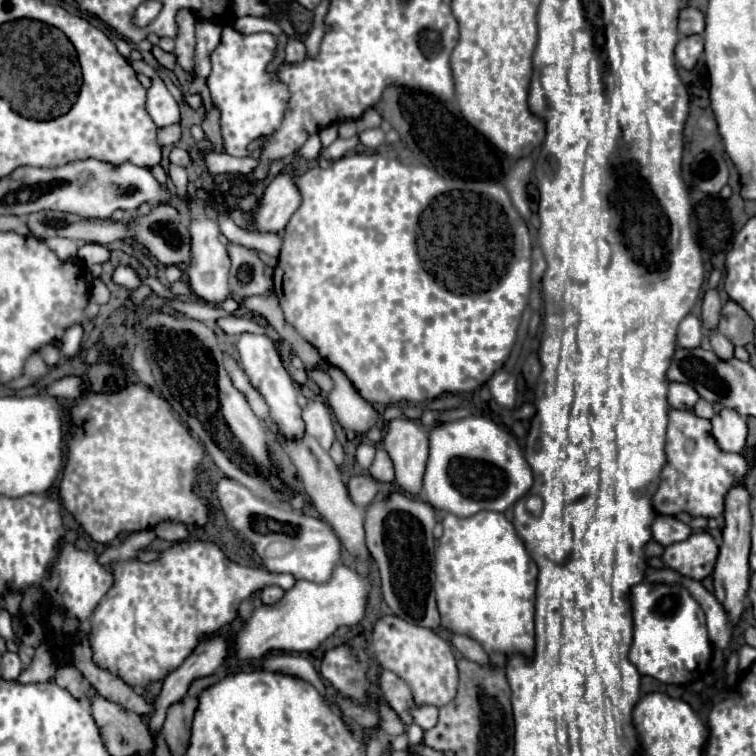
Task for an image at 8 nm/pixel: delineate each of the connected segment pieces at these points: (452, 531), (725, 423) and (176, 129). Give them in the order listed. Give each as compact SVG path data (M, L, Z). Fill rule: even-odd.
M482 510L468 518L446 514L442 526L444 526L444 534L440 538L438 550L435 551L432 560L432 570L436 576L434 593L442 616L442 628L450 634L462 634L476 640L478 644L482 644L482 648L488 654L500 652L504 656L522 654L524 658L532 658L538 566L528 556L524 542L516 534L512 522L508 522L506 516L500 512Z
M722 408L712 418L712 432L724 452L742 452L746 446L748 426L734 408Z
M172 124L158 130L158 140L180 140L180 126Z

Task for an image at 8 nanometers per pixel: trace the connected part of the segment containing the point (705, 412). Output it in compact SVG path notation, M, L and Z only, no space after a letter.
M700 398L700 400L694 404L694 414L710 420L710 418L714 416L714 406L712 406L708 400L702 400L702 398Z

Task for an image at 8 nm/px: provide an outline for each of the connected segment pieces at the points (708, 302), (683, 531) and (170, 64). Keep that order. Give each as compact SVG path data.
M706 290L706 296L704 296L704 304L702 304L702 324L704 324L704 330L716 330L718 328L718 320L720 320L720 298L718 298L718 292L716 290Z
M656 516L656 520L652 522L652 540L662 544L662 546L682 542L690 534L692 534L690 526L684 522L678 522L672 516Z
M152 50L152 54L156 56L156 60L164 66L164 68L168 68L168 70L172 70L174 66L176 66L176 54L174 52L164 52L164 50Z

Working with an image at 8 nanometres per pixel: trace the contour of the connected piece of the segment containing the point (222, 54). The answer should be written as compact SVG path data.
M226 26L220 46L212 52L212 72L208 76L208 88L212 104L220 108L220 128L224 150L230 156L250 156L248 144L260 136L274 132L284 116L286 100L290 96L286 84L278 82L266 72L266 66L276 54L276 38L268 32L240 34Z

